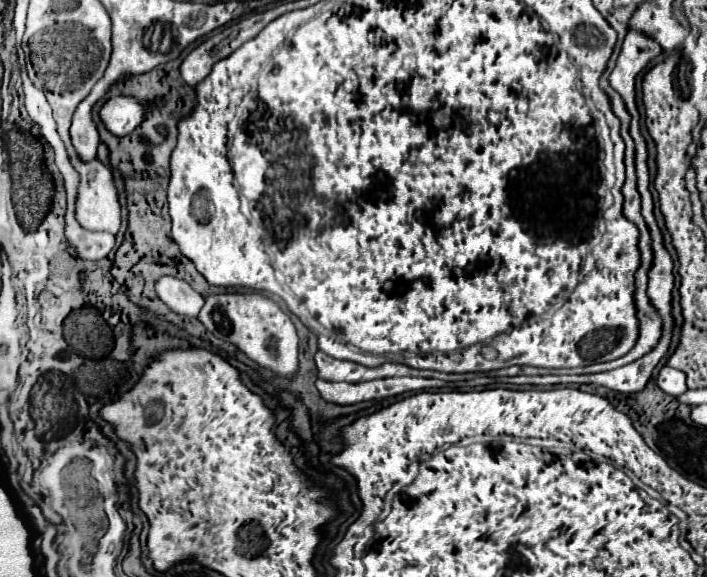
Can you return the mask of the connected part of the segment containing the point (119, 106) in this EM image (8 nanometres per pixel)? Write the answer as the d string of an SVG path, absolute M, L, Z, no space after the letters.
M112 97L100 109L100 117L102 117L104 125L116 137L124 137L124 135L132 133L134 127L138 127L144 111L146 111L146 107L142 107L138 101L134 101L130 97Z

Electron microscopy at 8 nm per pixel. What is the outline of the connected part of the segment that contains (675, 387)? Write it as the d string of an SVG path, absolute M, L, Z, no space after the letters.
M668 365L660 369L656 383L658 383L658 387L664 393L674 395L674 397L678 397L678 395L682 395L682 393L688 391L688 387L686 387L686 375L682 371L678 371L678 369L668 367Z

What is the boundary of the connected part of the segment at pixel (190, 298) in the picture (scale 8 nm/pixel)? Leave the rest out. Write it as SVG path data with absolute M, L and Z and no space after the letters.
M162 277L156 285L158 297L178 315L196 319L204 307L204 297L196 293L186 281L176 277Z

